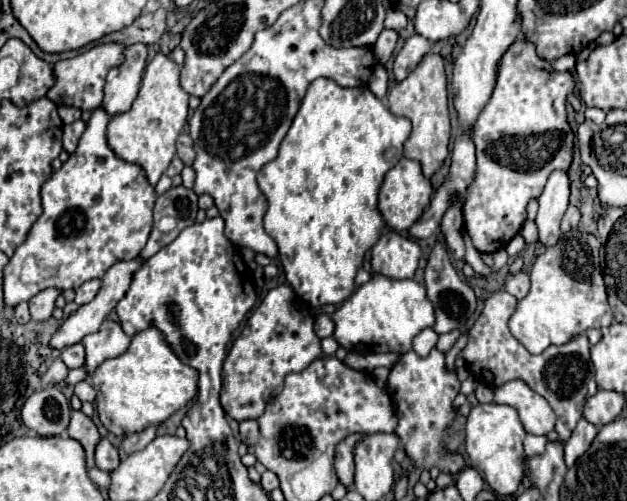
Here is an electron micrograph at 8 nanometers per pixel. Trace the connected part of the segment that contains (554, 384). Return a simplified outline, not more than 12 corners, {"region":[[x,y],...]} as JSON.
{"region":[[490,295],[460,353],[494,387],[524,379],[566,441],[598,391],[586,335],[532,355]]}

